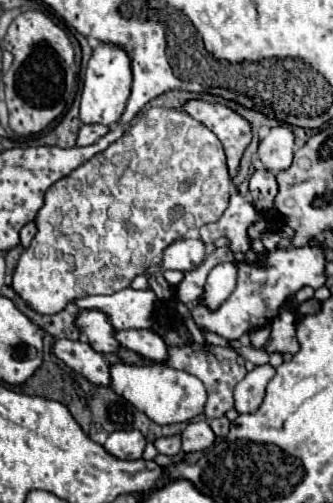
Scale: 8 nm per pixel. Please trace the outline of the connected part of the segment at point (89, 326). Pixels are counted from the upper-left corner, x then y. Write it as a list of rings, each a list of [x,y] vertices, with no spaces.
[[[81,310],[77,316],[77,326],[87,334],[93,350],[97,352],[117,352],[119,342],[113,338],[113,326],[107,322],[107,316],[99,310]]]

